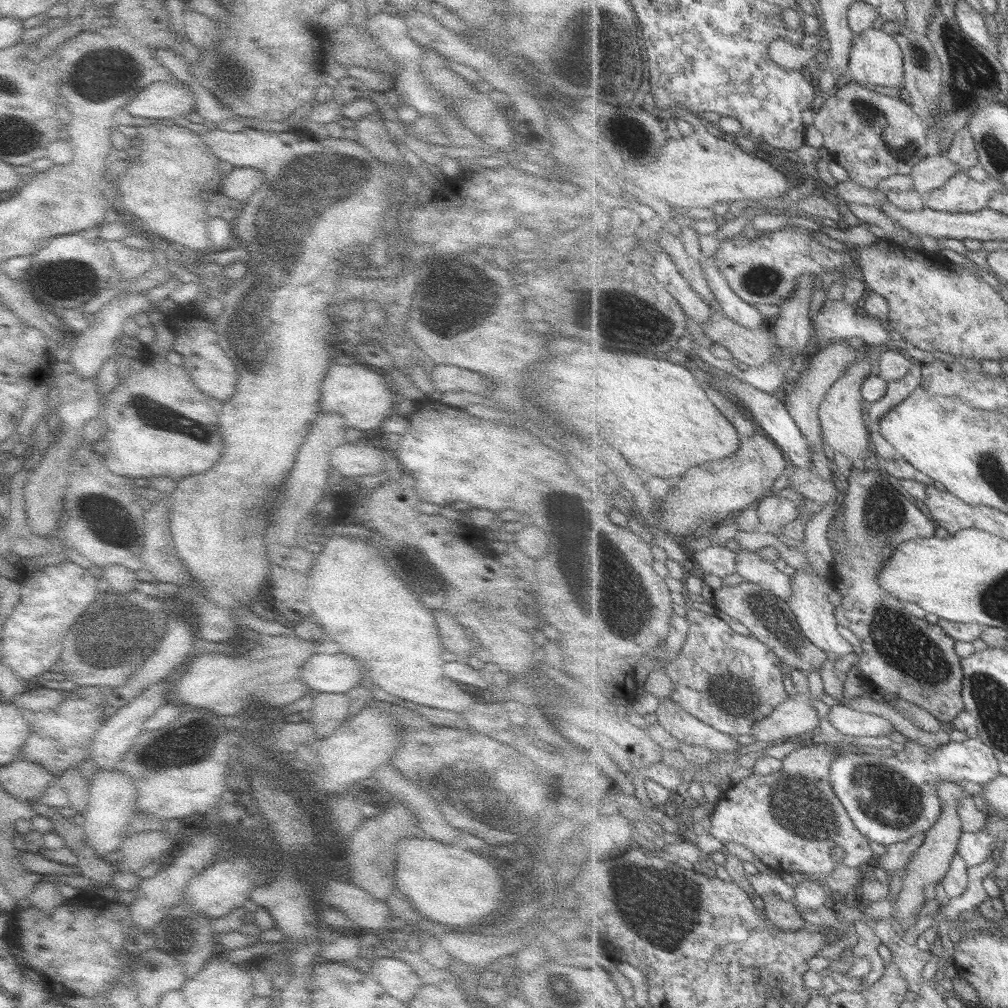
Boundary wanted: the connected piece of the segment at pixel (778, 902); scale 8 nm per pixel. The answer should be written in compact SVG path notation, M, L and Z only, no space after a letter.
M768 893L764 897L764 910L777 927L785 931L797 931L807 928L807 920L793 902L773 893Z

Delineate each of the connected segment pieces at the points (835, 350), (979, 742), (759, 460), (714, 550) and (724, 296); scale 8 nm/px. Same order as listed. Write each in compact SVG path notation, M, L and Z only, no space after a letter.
M840 340L832 344L828 344L823 350L811 351L807 354L804 361L804 367L800 377L792 382L784 392L784 402L787 404L789 411L795 416L796 422L799 422L800 428L804 431L807 439L811 442L811 447L815 452L813 459L815 460L814 473L823 476L825 479L833 480L832 462L824 452L824 437L822 437L823 424L821 422L821 405L824 399L831 392L831 388L835 386L844 373L856 362L859 361L867 350L866 345L859 341Z
M978 733L966 742L952 742L938 751L908 740L904 751L891 758L858 751L844 754L832 765L831 781L856 828L872 841L889 847L936 827L943 814L943 802L938 796L938 785L943 780L971 780L985 785L1002 774L1000 766L994 748Z
M759 427L756 434L742 439L742 447L734 456L692 468L682 478L682 482L676 484L678 490L668 492L670 496L667 495L666 500L662 498L661 527L668 534L677 536L680 539L695 537L704 531L706 527L710 527L712 523L719 521L724 516L738 515L740 512L756 506L766 497L772 497L776 493L773 489L774 484L778 482L778 478L782 478L785 473L791 470L788 460L786 460L786 453L776 441L772 440L768 433L765 433L762 427Z
M709 545L707 549L693 553L693 558L702 569L722 579L739 572L739 554L726 546Z
M715 256L709 258L704 264L705 276L719 300L722 308L726 312L726 316L738 322L742 326L749 329L757 329L768 325L770 321L755 305L744 300L733 288L724 276L724 272L718 266L718 260Z

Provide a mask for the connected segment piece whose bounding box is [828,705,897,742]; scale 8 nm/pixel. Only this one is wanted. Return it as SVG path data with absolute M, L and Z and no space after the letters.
M848 705L832 707L828 719L831 725L846 735L849 742L855 737L888 737L897 731L896 726L890 720L874 714L856 712Z

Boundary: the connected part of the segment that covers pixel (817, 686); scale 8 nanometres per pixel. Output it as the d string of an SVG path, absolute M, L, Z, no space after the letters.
M816 671L808 676L810 696L806 694L791 696L772 715L755 726L752 736L756 741L771 743L775 740L786 741L800 734L811 735L816 728L820 728L822 718L814 706L814 702L822 701L826 696L824 680L820 674L820 671Z

